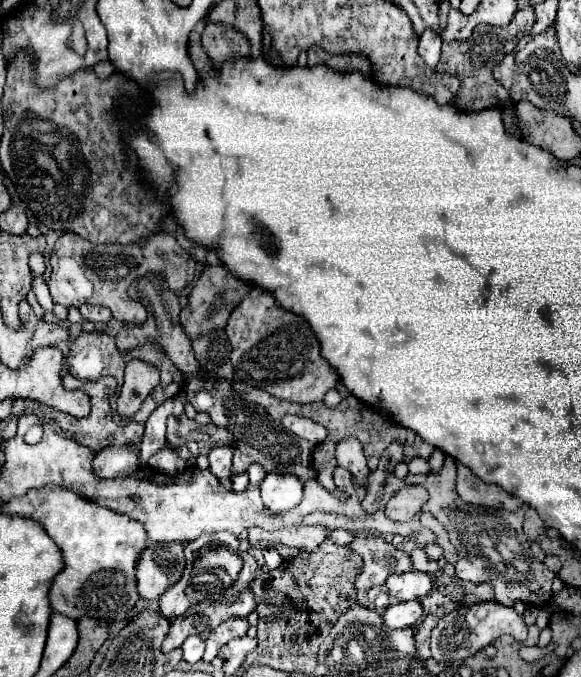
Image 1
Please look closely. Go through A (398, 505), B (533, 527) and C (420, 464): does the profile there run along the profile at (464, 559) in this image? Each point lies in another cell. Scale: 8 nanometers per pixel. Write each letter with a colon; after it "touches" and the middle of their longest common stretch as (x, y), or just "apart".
A: touches (427, 492)
B: touches (522, 527)
C: touches (421, 474)

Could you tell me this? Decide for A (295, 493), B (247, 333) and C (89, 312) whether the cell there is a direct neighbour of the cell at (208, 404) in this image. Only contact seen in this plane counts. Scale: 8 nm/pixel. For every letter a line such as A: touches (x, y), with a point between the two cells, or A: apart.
A: touches (287, 474)
B: touches (229, 355)
C: apart

